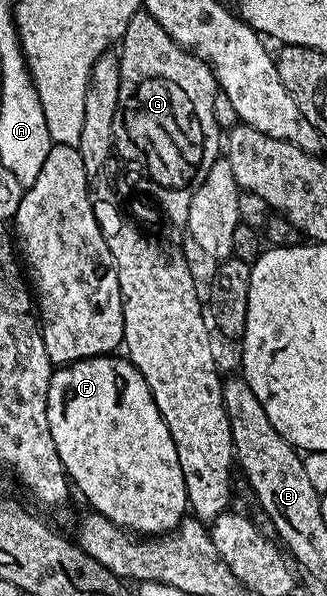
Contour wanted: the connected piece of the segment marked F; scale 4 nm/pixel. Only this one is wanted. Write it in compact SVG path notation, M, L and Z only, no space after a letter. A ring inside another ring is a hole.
M125 356L89 357L83 361L74 361L70 365L55 368L50 374L50 386L48 387L48 423L52 431L52 443L56 443L56 451L60 455L62 466L66 469L66 476L70 478L73 488L77 492L79 489L86 496L86 501L90 504L89 508L93 512L104 515L112 523L116 523L121 529L134 535L161 535L177 529L182 524L188 513L188 502L184 475L180 471L180 459L176 455L176 443L152 399L148 383L144 383L138 368Z

